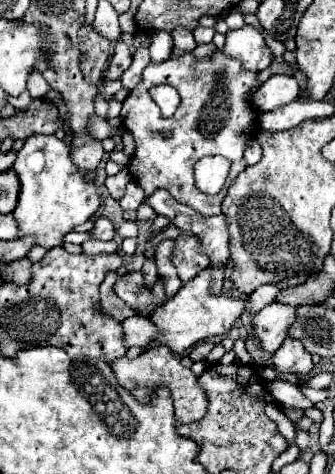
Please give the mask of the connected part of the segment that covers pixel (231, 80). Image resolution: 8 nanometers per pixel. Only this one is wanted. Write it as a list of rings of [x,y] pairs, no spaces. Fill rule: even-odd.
[[[215,50],[209,58],[197,58],[193,52],[171,54],[165,62],[151,62],[143,70],[143,80],[133,88],[123,102],[121,120],[125,130],[135,138],[135,154],[129,164],[129,174],[139,186],[143,186],[145,196],[153,194],[157,188],[169,190],[181,204],[187,204],[201,212],[203,216],[215,216],[221,212],[221,202],[227,196],[227,188],[245,170],[243,152],[249,140],[257,138],[259,112],[249,100],[249,92],[259,86],[259,74],[243,68],[241,60]],[[155,84],[171,84],[181,96],[181,104],[171,118],[163,118],[159,106],[149,96],[149,88]],[[203,156],[225,156],[231,160],[231,170],[223,190],[215,196],[197,190],[193,180],[193,166]]]

